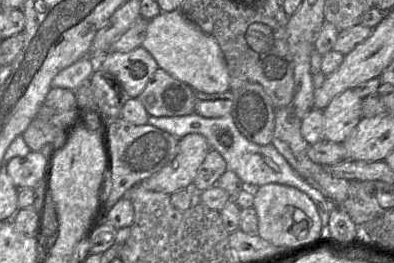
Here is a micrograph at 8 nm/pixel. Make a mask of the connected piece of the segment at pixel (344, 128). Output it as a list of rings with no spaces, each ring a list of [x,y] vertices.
[[[348,89],[334,97],[323,109],[323,139],[343,143],[357,126],[362,115],[362,98],[354,89]]]

